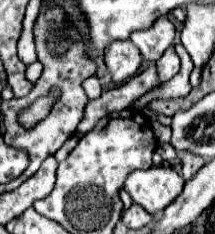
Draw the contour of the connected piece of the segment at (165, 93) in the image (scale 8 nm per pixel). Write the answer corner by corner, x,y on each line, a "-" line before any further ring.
175,44
175,52
179,54
181,58
181,70
177,76
173,76
169,82
165,82
163,86
151,90
134,102
130,108
135,108
135,110
141,110
143,106
151,102
154,99
171,99
171,98
181,98
185,97
191,92
191,84
189,84
189,74
193,70
193,62
187,54
187,50
181,46
181,44

